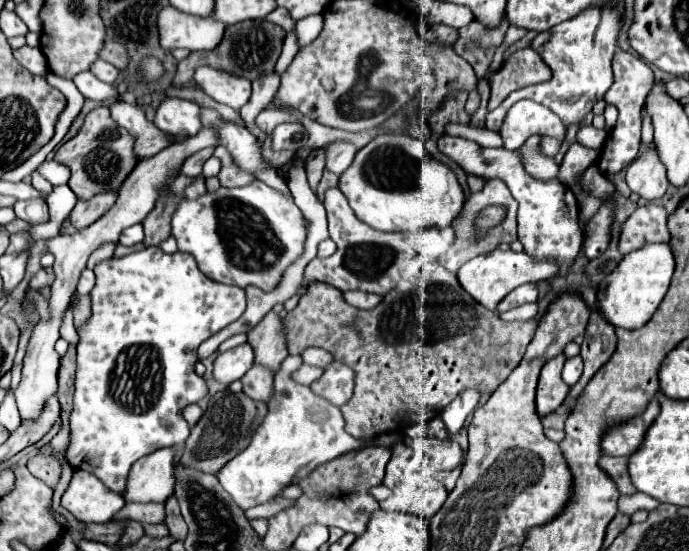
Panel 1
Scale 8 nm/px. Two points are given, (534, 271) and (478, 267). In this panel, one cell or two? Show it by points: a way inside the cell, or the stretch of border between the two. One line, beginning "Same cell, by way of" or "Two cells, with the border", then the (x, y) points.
Same cell, by way of (506, 274), (482, 266)

